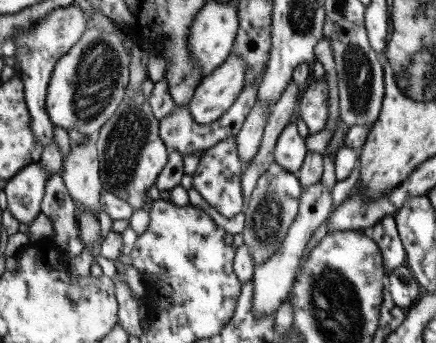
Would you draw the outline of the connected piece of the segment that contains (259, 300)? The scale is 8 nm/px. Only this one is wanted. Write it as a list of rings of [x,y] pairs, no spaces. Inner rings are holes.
[[[317,181],[315,185],[311,185],[309,189],[302,191],[299,197],[297,213],[293,218],[293,222],[289,225],[289,229],[287,229],[287,235],[285,235],[285,239],[281,243],[280,248],[276,252],[273,252],[264,262],[254,266],[251,279],[251,295],[253,295],[253,300],[251,300],[253,306],[251,307],[253,307],[256,318],[273,316],[273,313],[277,311],[280,304],[285,301],[296,278],[301,253],[303,253],[303,249],[305,249],[305,245],[307,245],[315,229],[325,222],[327,216],[331,213],[332,203],[329,189],[325,185],[321,185],[320,181]]]

